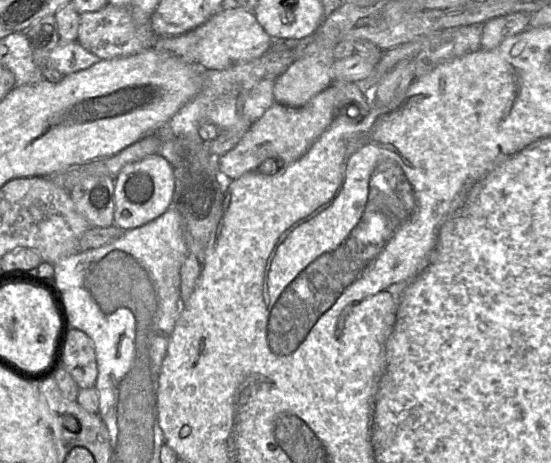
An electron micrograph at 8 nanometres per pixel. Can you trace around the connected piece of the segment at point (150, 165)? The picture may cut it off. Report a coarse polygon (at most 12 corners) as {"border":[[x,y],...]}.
{"border":[[154,154],[115,178],[114,225],[130,230],[172,205],[174,168]]}

